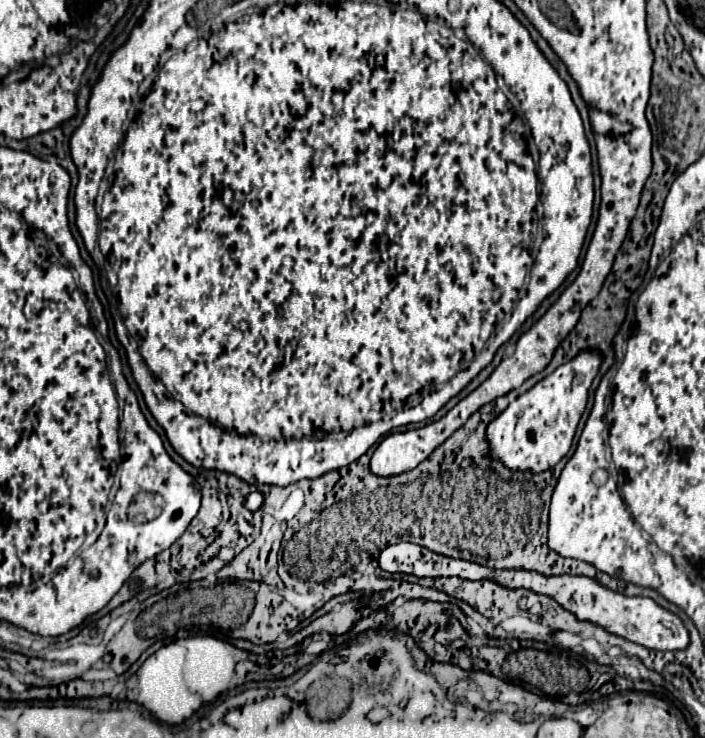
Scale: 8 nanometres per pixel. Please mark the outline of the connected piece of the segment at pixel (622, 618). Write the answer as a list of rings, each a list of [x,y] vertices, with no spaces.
[[[502,569],[494,571],[492,577],[496,583],[508,587],[508,589],[532,589],[534,593],[542,593],[558,601],[564,609],[574,613],[580,621],[590,621],[600,627],[604,627],[608,633],[620,635],[632,643],[638,643],[648,649],[656,651],[676,651],[684,649],[688,645],[688,631],[684,623],[680,621],[678,615],[666,611],[660,607],[654,599],[650,597],[628,597],[624,593],[612,591],[604,587],[600,581],[584,575],[558,575],[558,577],[548,577],[542,573],[528,573],[526,569]]]

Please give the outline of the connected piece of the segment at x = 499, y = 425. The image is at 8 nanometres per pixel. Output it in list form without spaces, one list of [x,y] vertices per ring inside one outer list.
[[[582,351],[570,363],[560,365],[554,373],[512,401],[508,409],[488,425],[486,435],[492,455],[510,469],[530,469],[532,473],[540,473],[556,465],[572,445],[578,421],[586,407],[590,383],[598,373],[600,361],[602,359],[596,351]]]

